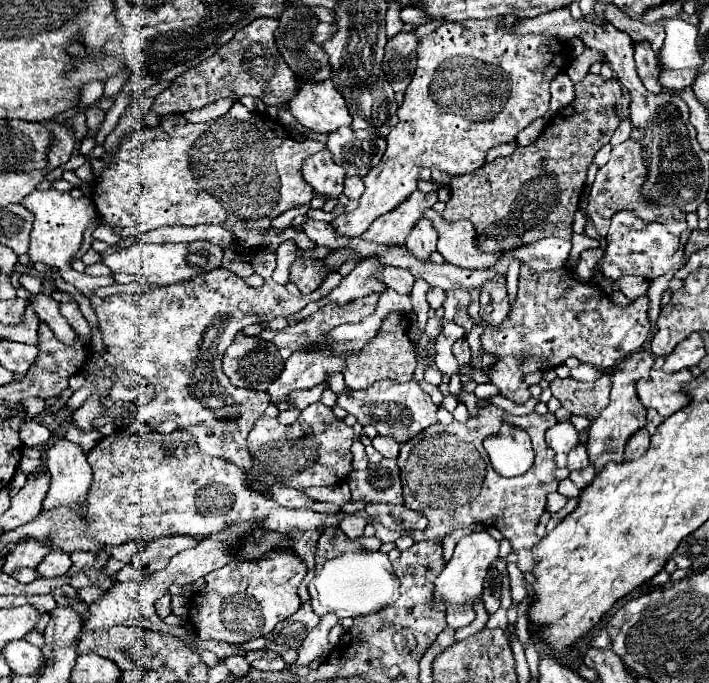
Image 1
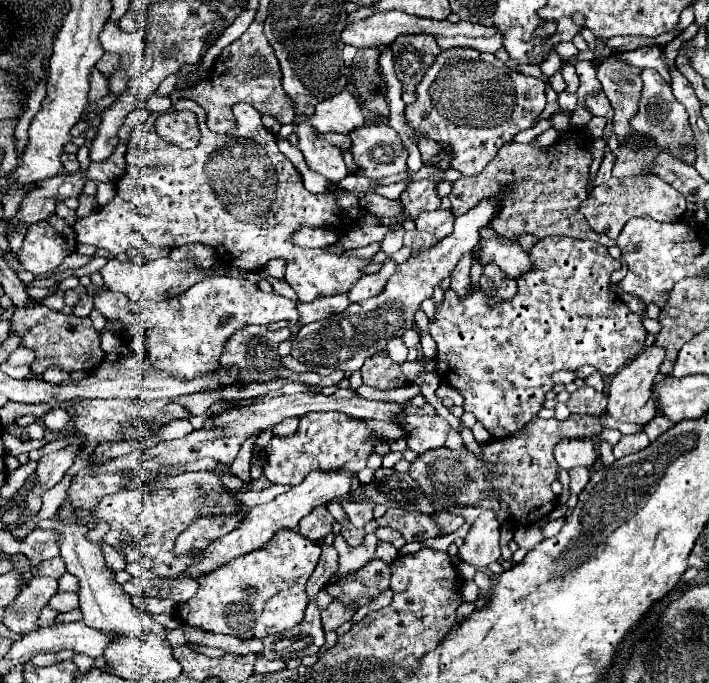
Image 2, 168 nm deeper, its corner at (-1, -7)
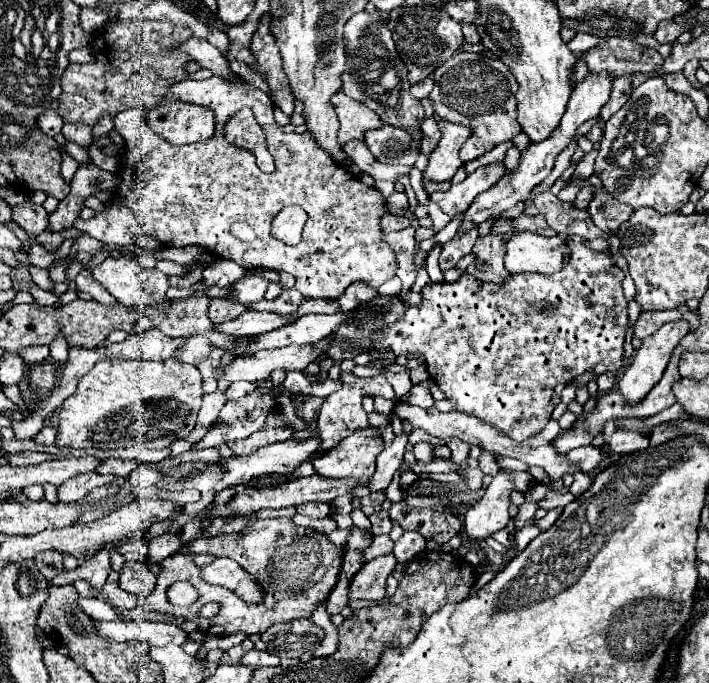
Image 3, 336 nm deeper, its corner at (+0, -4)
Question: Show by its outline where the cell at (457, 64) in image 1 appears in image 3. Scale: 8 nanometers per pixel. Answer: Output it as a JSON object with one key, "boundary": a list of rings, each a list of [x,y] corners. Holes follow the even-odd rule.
{"boundary":[[[459,50],[455,52],[455,56],[443,62],[431,76],[435,80],[435,86],[427,98],[433,104],[435,114],[451,124],[463,124],[471,128],[469,140],[459,150],[459,158],[463,162],[483,156],[493,146],[507,142],[521,132],[515,102],[515,92],[519,84],[511,70],[499,58]]]}

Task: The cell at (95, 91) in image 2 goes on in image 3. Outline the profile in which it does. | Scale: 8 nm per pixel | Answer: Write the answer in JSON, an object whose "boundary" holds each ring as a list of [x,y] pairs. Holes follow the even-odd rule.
{"boundary":[[[79,48],[79,50],[73,50],[69,54],[69,62],[77,62],[77,64],[87,64],[91,62],[93,56],[91,56],[91,48]]]}

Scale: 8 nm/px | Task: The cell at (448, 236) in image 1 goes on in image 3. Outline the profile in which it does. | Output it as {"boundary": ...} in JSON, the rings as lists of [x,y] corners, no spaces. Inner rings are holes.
{"boundary":[[[519,232],[505,244],[505,268],[511,274],[555,274],[563,268],[567,258],[569,250],[561,236],[545,238],[531,232]]]}

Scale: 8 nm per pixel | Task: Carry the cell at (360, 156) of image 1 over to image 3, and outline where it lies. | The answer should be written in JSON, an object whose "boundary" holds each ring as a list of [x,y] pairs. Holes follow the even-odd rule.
{"boundary":[[[383,124],[383,128],[365,132],[365,144],[369,152],[381,164],[395,164],[395,166],[413,166],[417,160],[419,144],[411,138],[409,132]]]}

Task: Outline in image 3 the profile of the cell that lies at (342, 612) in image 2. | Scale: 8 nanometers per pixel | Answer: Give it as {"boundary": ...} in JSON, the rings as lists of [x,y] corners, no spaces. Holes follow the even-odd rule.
{"boundary":[[[393,554],[379,556],[365,566],[353,576],[349,582],[349,600],[383,600],[387,596],[387,586],[385,580],[395,568],[397,560]]]}

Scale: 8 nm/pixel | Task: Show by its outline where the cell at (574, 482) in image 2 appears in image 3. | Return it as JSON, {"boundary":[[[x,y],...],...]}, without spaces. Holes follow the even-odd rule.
{"boundary":[[[575,472],[575,476],[573,476],[573,484],[569,486],[569,492],[571,494],[575,494],[575,496],[579,496],[579,494],[583,494],[589,486],[591,486],[591,476],[589,474],[585,474],[585,472]]]}

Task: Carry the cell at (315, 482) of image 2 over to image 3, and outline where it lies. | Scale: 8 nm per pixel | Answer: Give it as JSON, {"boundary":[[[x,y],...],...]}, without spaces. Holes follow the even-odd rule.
{"boundary":[[[355,432],[327,456],[315,458],[311,464],[321,478],[353,478],[363,480],[373,476],[375,458],[383,450],[383,440],[375,432]]]}

